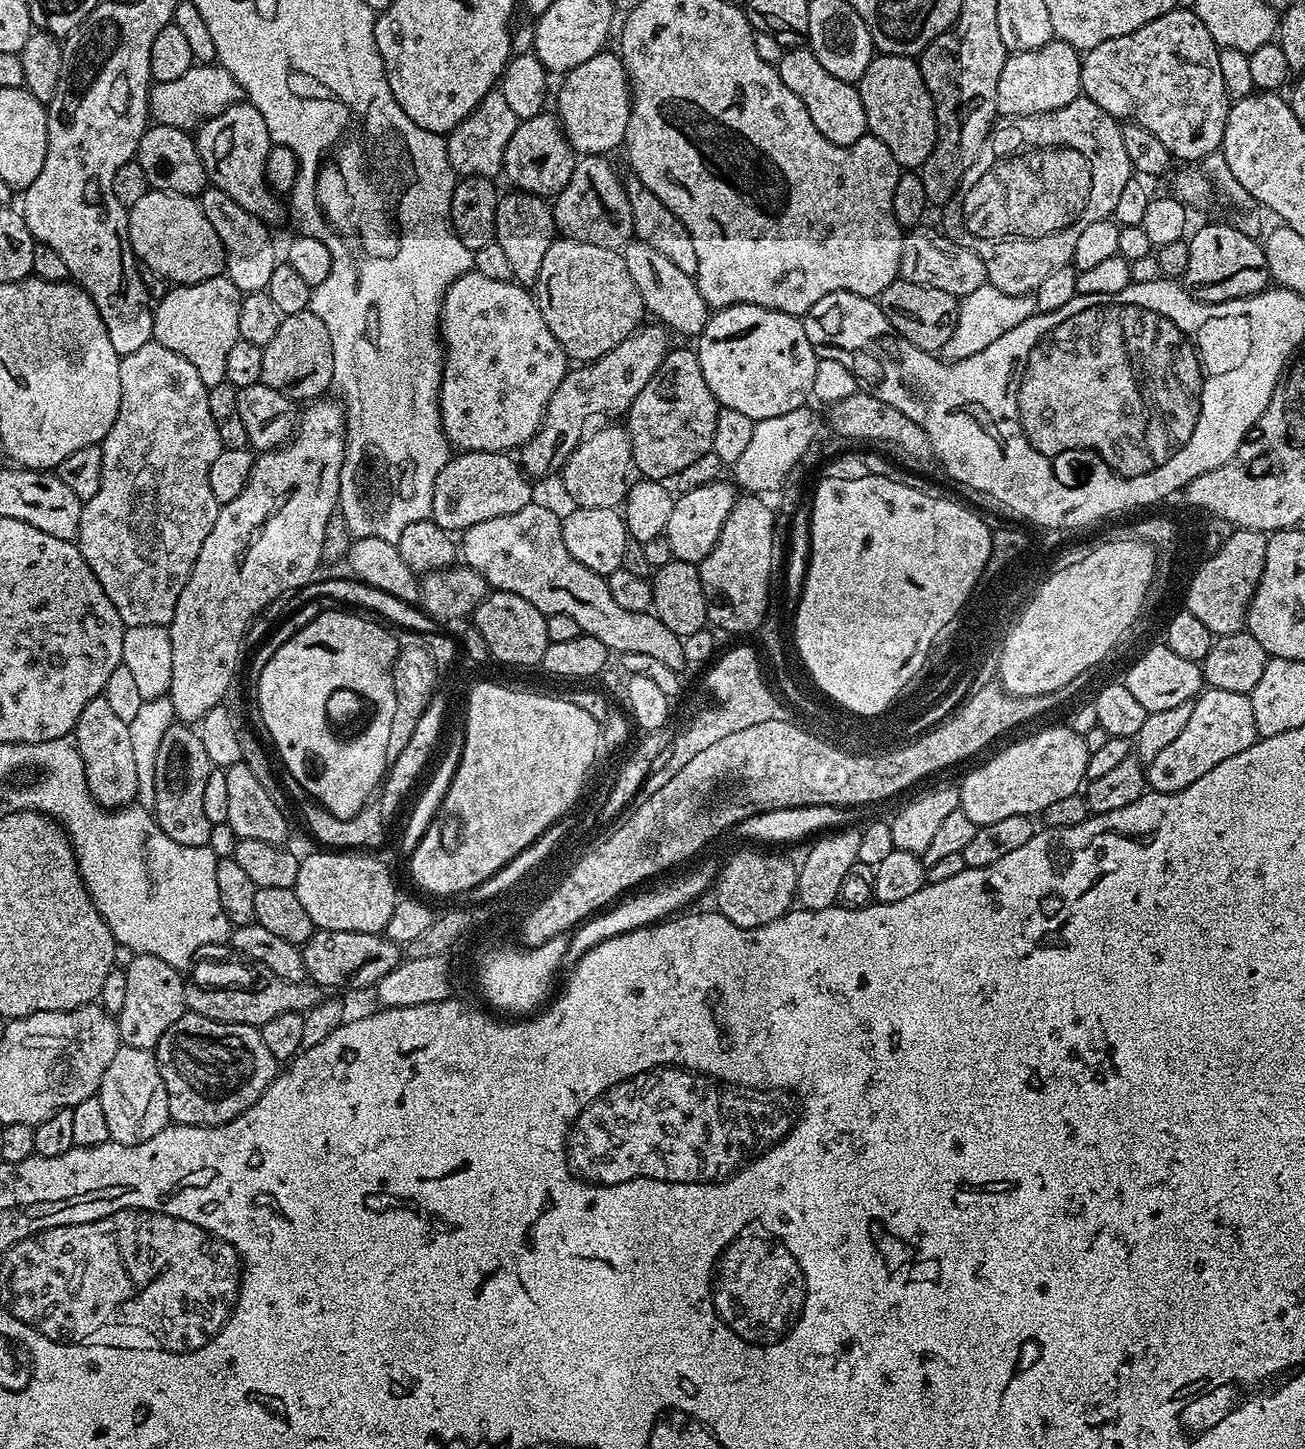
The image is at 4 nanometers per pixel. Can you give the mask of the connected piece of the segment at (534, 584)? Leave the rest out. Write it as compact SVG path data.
M533 502L527 504L518 514L506 514L502 518L489 518L487 522L478 522L478 526L470 526L458 540L458 552L463 563L473 568L489 586L489 589L502 592L513 592L518 598L526 598L530 606L534 606L545 617L554 614L570 614L574 622L578 622L581 633L598 638L602 646L606 646L609 653L650 654L659 658L665 666L677 670L685 667L684 642L681 637L670 630L651 611L631 612L623 606L618 606L612 597L612 585L605 577L594 570L582 566L570 550L566 550L566 542L562 538L562 520L555 516L544 504Z

